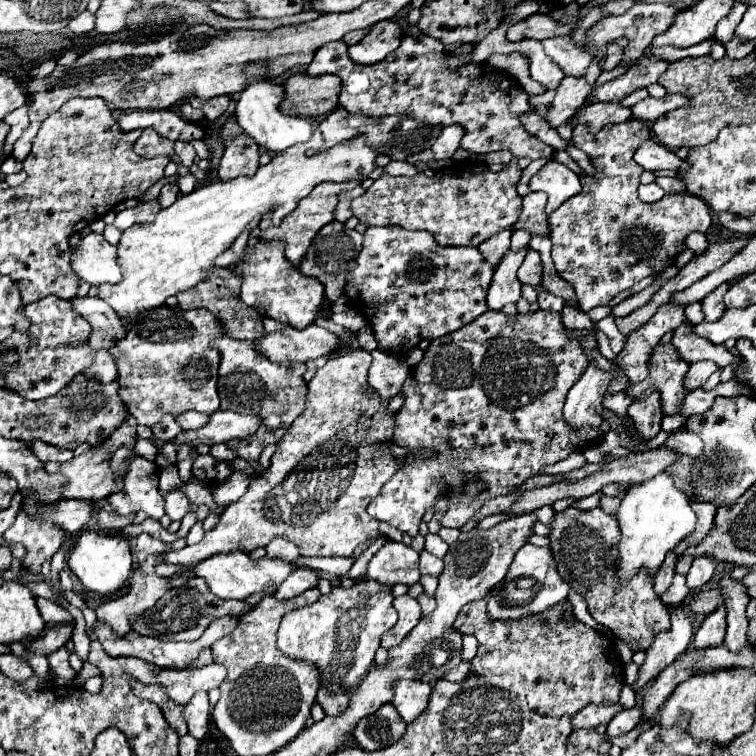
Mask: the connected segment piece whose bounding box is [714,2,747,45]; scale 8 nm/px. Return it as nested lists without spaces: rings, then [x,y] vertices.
[[[735,2],[728,16],[724,17],[717,24],[714,34],[715,40],[721,42],[723,45],[729,42],[734,36],[735,28],[740,23],[746,10],[747,6],[745,4]]]

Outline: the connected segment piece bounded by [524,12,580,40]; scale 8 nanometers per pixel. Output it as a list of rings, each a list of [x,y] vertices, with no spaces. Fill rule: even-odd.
[[[532,14],[526,18],[528,22],[528,30],[524,32],[524,38],[532,38],[532,40],[546,40],[546,38],[554,38],[554,36],[568,36],[578,24],[578,22],[572,22],[572,24],[560,24],[558,20],[546,16],[546,14]]]

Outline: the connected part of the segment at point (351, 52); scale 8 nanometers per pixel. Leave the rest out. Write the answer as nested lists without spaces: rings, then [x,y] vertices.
[[[382,20],[372,26],[372,32],[364,36],[358,44],[348,46],[348,56],[356,64],[378,64],[400,46],[400,38],[400,26],[390,20]]]

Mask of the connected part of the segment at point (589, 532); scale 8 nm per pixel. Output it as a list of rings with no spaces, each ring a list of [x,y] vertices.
[[[566,508],[562,512],[554,512],[554,518],[548,526],[548,540],[556,570],[572,590],[582,592],[592,618],[620,638],[638,640],[638,650],[648,650],[654,642],[654,636],[668,630],[670,618],[666,606],[652,590],[652,578],[648,570],[640,568],[626,586],[618,588],[618,560],[610,562],[610,552],[618,552],[620,542],[618,518],[602,508]]]

